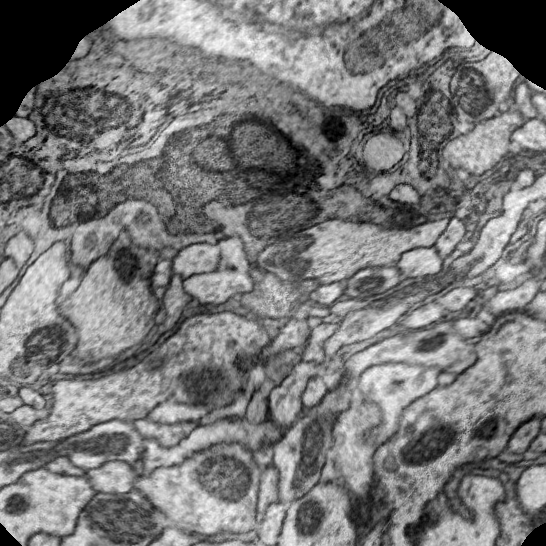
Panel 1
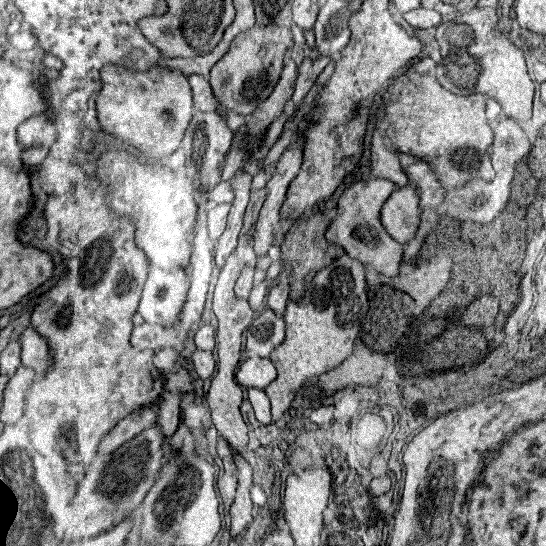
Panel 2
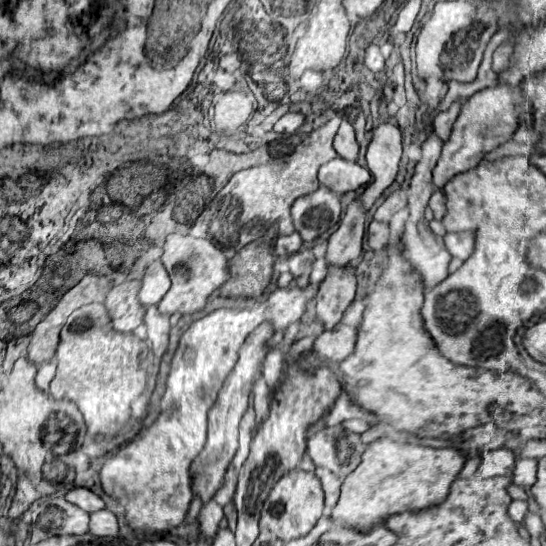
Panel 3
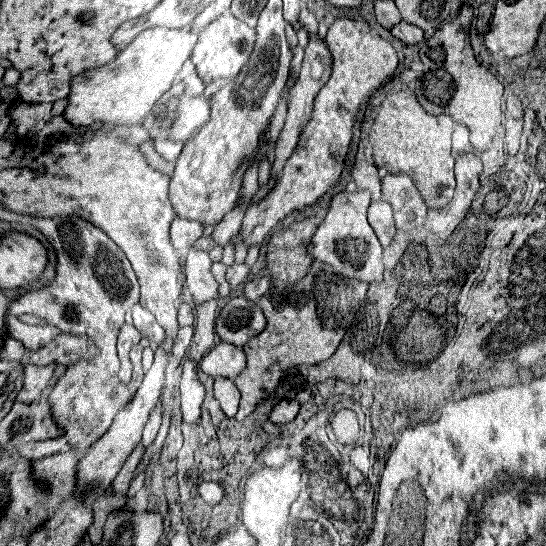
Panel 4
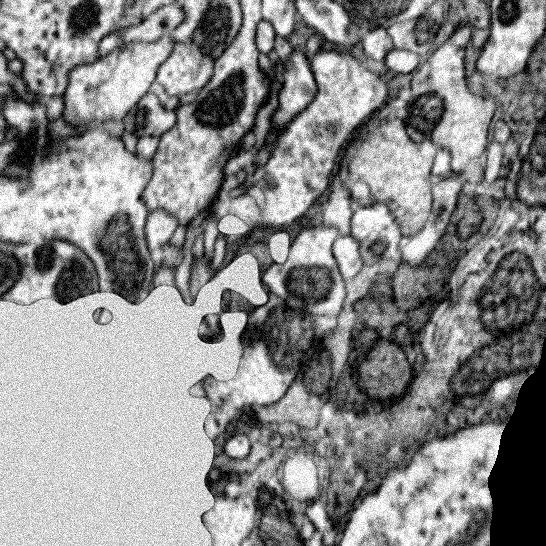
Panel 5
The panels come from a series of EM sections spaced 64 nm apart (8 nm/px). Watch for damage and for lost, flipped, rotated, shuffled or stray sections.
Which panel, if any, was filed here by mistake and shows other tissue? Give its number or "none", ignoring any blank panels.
none

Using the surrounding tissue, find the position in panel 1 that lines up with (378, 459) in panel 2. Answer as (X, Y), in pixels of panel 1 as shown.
(394, 124)

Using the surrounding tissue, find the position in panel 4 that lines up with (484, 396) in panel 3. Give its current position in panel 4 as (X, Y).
(53, 183)

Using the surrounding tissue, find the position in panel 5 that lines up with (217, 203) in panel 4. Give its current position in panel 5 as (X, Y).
(192, 193)

